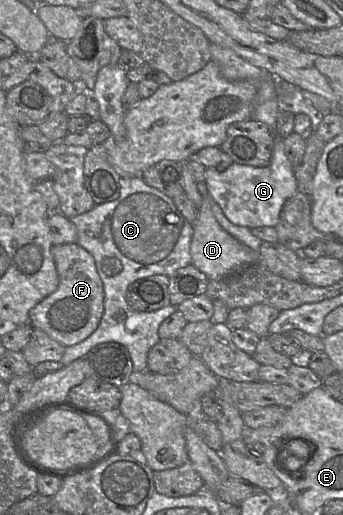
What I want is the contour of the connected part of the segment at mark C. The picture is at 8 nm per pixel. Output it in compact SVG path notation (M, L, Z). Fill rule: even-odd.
M121 177L120 194L116 200L95 204L88 212L69 219L75 224L78 231L77 244L94 257L97 272L104 287L104 312L97 329L80 343L66 347L60 361L63 365L68 365L78 358L84 357L96 345L114 341L127 347L133 362L133 371L147 370L148 352L160 340L158 335L160 324L178 310L177 306L169 304L153 312L133 311L127 304L127 289L138 279L156 274L170 276L177 269L192 264L190 246L194 233L193 223L184 218L172 198L146 184L142 177Z

